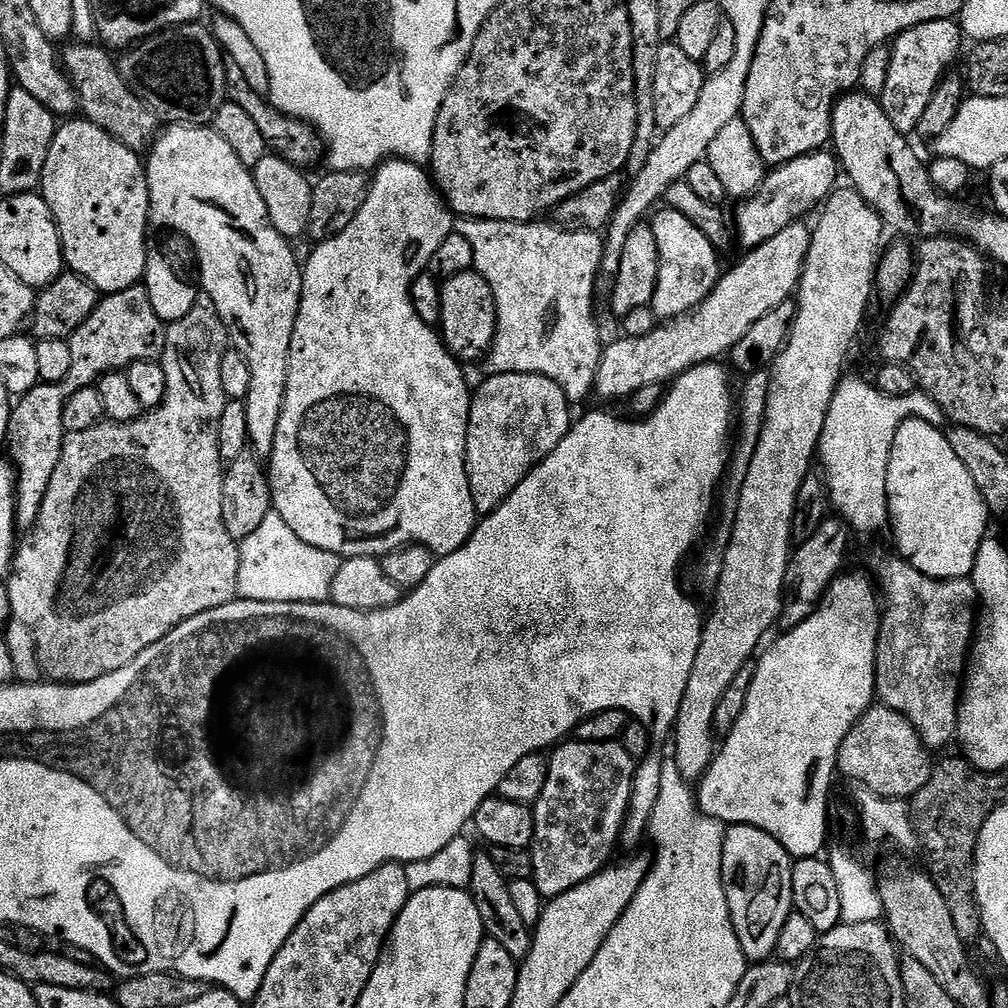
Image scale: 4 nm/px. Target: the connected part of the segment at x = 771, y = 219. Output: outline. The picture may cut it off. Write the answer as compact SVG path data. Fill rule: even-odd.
M828 150L794 158L769 171L755 196L747 197L737 207L741 208L734 212L734 231L738 237L739 247L744 247L744 250L757 248L762 242L770 242L774 234L782 234L786 226L803 221L807 212L815 213L836 191L838 187L836 179L841 179L841 176L840 162Z

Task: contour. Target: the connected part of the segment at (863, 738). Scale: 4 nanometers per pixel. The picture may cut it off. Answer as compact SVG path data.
M876 702L864 711L864 716L846 734L838 750L836 766L839 775L864 787L865 793L887 800L907 801L926 782L930 782L934 767L933 753L922 742L918 730L902 714Z

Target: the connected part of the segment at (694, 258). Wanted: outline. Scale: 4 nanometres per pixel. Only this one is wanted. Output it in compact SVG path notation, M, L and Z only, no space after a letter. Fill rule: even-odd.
M665 207L663 211L657 211L650 220L654 238L658 241L659 254L659 282L655 286L650 307L655 319L667 322L697 308L719 282L722 267L720 268L721 257L710 238L706 238L706 234L702 234L702 230L698 230L698 226L690 222L690 218L669 207Z

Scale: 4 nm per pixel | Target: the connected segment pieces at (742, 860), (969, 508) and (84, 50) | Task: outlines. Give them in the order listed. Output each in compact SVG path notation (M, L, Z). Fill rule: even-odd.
M734 824L724 833L724 845L722 846L722 886L726 890L726 902L730 906L730 918L734 922L734 934L738 934L738 942L749 961L759 962L766 960L775 953L778 933L782 930L782 925L786 923L786 918L794 911L792 906L792 887L790 886L793 863L793 857L788 855L786 849L773 836L766 834L762 830L758 830L754 826L750 826L749 824Z
M912 417L895 431L886 490L889 525L900 558L935 580L971 577L978 546L988 534L990 511L974 478L937 425Z
M79 42L69 43L68 46L68 49L63 49L62 64L76 86L79 111L92 124L105 128L114 139L122 142L130 151L143 153L144 140L151 141L158 132L156 113L136 95L132 85L124 81L119 67L114 63L113 53L107 47L99 43Z

